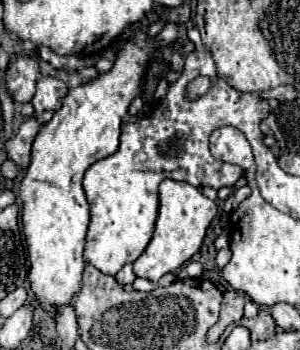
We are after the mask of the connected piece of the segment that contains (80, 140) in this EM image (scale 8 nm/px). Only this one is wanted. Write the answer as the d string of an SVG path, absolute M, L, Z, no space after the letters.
M135 31L117 53L113 69L71 89L61 109L55 111L53 119L41 127L33 141L31 163L19 189L23 201L21 223L31 263L29 285L39 305L51 317L57 317L57 309L69 305L83 285L83 247L89 225L89 203L81 185L83 175L95 161L117 151L121 123L131 101L139 95L145 63L155 57L153 47L155 39Z

